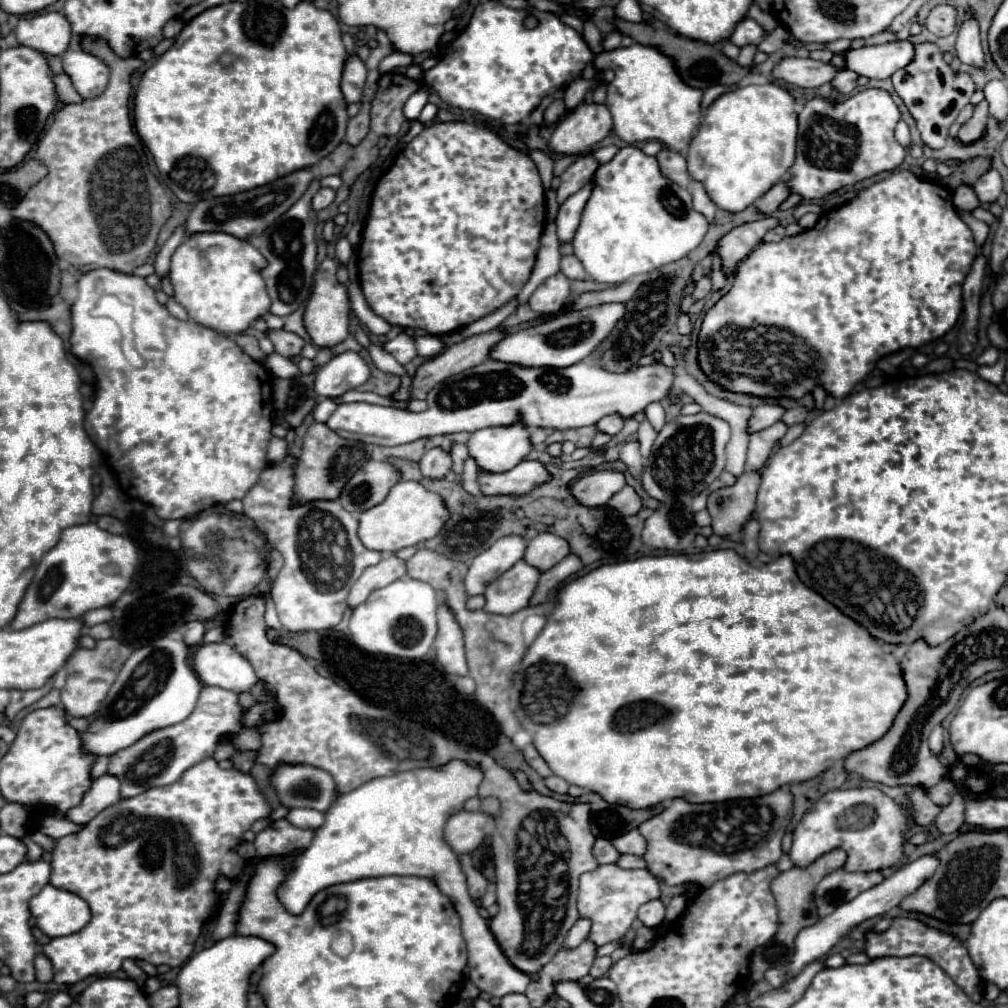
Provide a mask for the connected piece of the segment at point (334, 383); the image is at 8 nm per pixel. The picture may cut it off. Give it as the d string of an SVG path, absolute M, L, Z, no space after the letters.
M342 352L326 362L314 380L314 392L318 396L334 398L348 390L358 388L370 378L370 368L358 352Z

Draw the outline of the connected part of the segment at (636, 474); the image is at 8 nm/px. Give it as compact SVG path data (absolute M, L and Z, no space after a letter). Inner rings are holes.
M628 442L628 444L622 446L622 450L620 450L620 460L626 464L626 472L628 472L632 478L640 480L644 458L640 456L636 442Z

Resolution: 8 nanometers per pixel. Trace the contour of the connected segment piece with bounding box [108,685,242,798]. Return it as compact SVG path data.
M205 685L196 702L196 710L180 724L166 726L146 734L136 744L118 750L108 766L108 772L118 776L122 782L122 796L130 798L154 786L168 786L180 780L180 776L192 768L194 764L206 760L216 750L220 738L224 734L238 734L240 732L240 706L238 695L232 691Z

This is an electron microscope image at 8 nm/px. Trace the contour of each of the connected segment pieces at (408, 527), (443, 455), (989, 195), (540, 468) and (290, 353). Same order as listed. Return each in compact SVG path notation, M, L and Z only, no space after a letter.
M400 480L392 490L388 492L388 498L360 514L360 526L358 526L358 538L376 552L396 552L406 546L416 546L424 540L434 538L444 522L448 520L448 510L442 504L440 496L434 492L428 492L420 482L408 482Z
M438 446L424 452L424 456L420 460L420 470L422 470L424 478L436 478L436 480L446 478L446 474L450 472L450 466L452 466L450 454Z
M990 168L986 174L980 176L980 180L974 184L974 190L978 194L978 200L982 200L982 204L986 202L994 202L1000 194L1002 194L1002 178L1000 174Z
M522 460L518 466L504 474L488 474L480 472L480 486L484 494L512 494L514 498L522 498L530 494L534 486L546 484L552 480L552 474L538 460Z
M270 330L268 338L272 340L274 350L286 358L298 356L298 346L304 346L304 340L300 336L284 332L284 330Z

